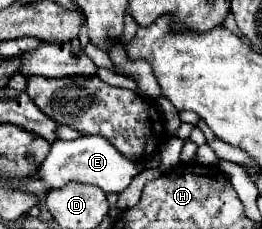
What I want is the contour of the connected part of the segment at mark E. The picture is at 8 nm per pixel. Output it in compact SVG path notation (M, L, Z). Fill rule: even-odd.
M80 135L74 141L54 141L44 163L36 169L32 177L46 183L52 189L64 187L66 181L76 181L96 185L104 193L122 193L130 185L130 181L140 173L142 167L144 167L142 163L126 159L100 135Z

